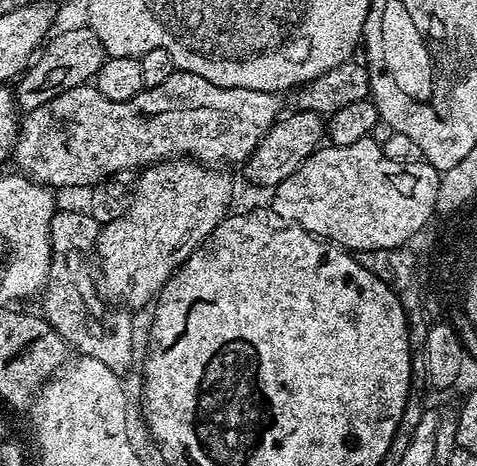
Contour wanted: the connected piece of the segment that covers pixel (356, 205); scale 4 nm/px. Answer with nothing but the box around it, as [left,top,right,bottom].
[273,137,441,253]

